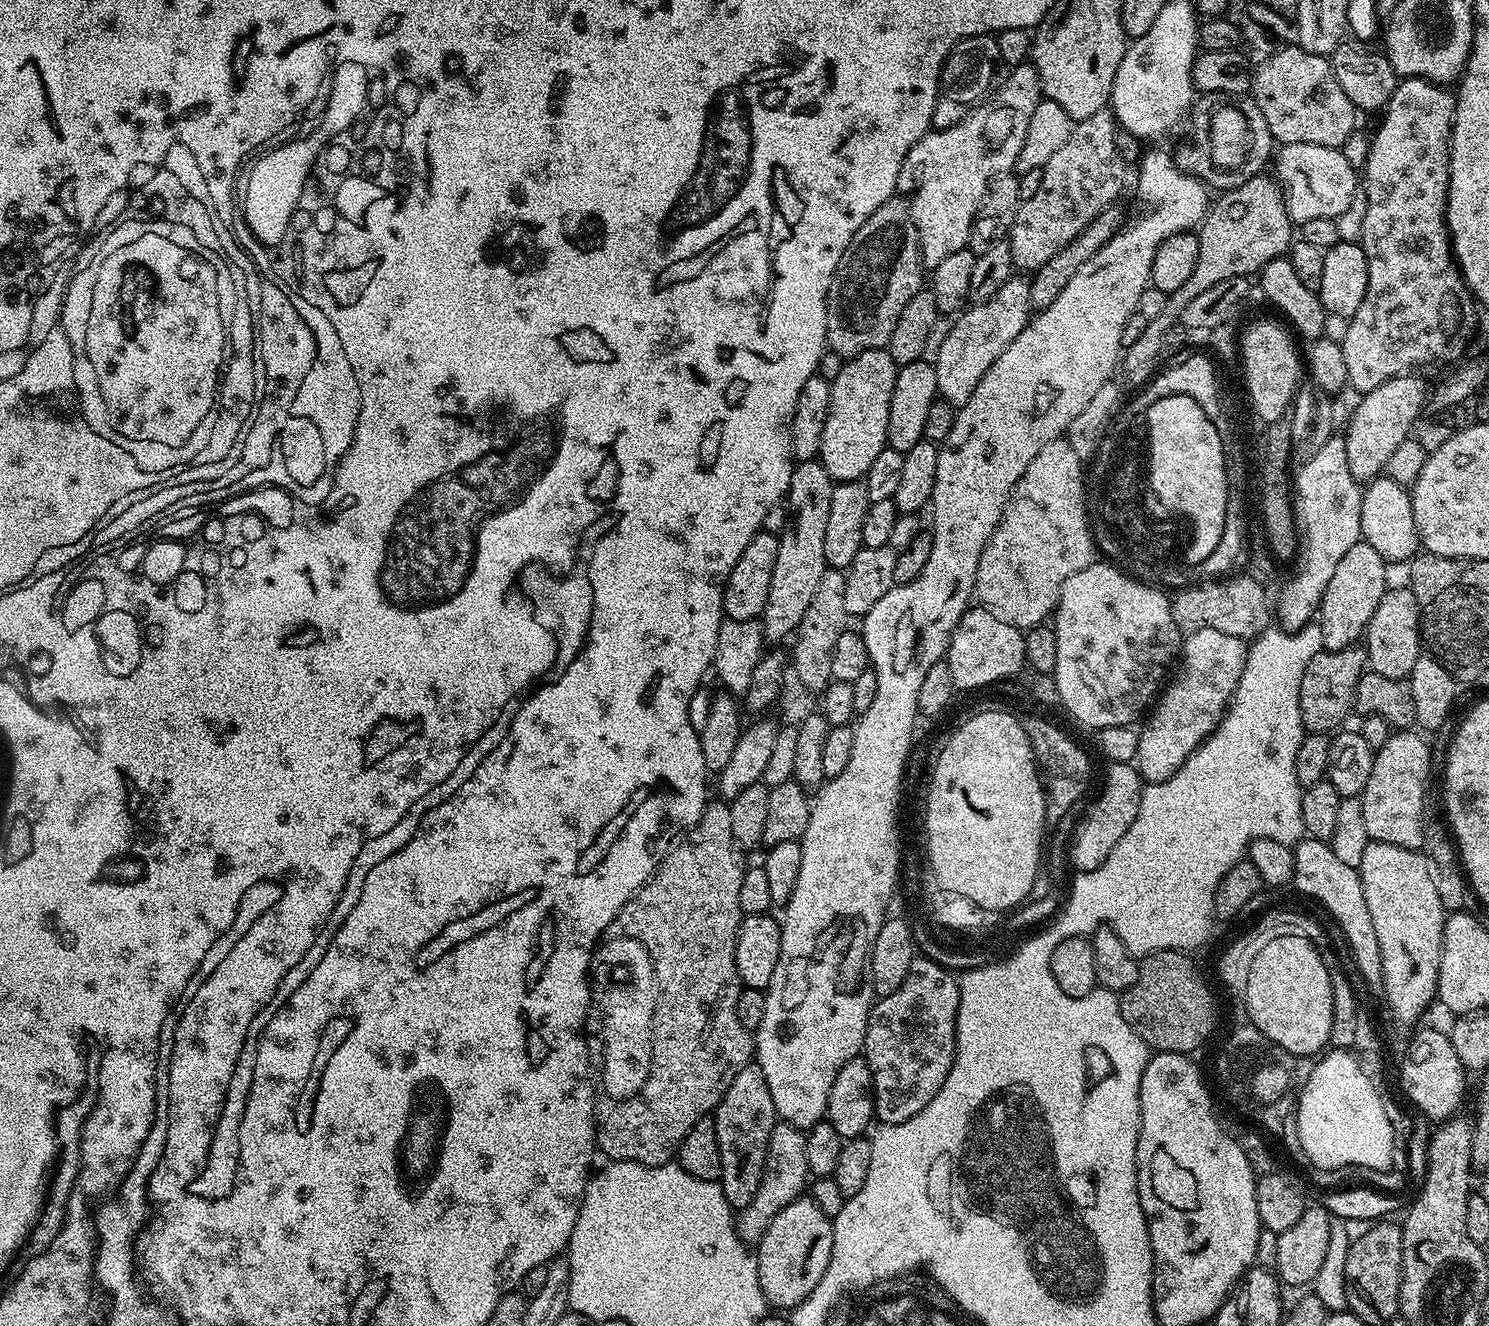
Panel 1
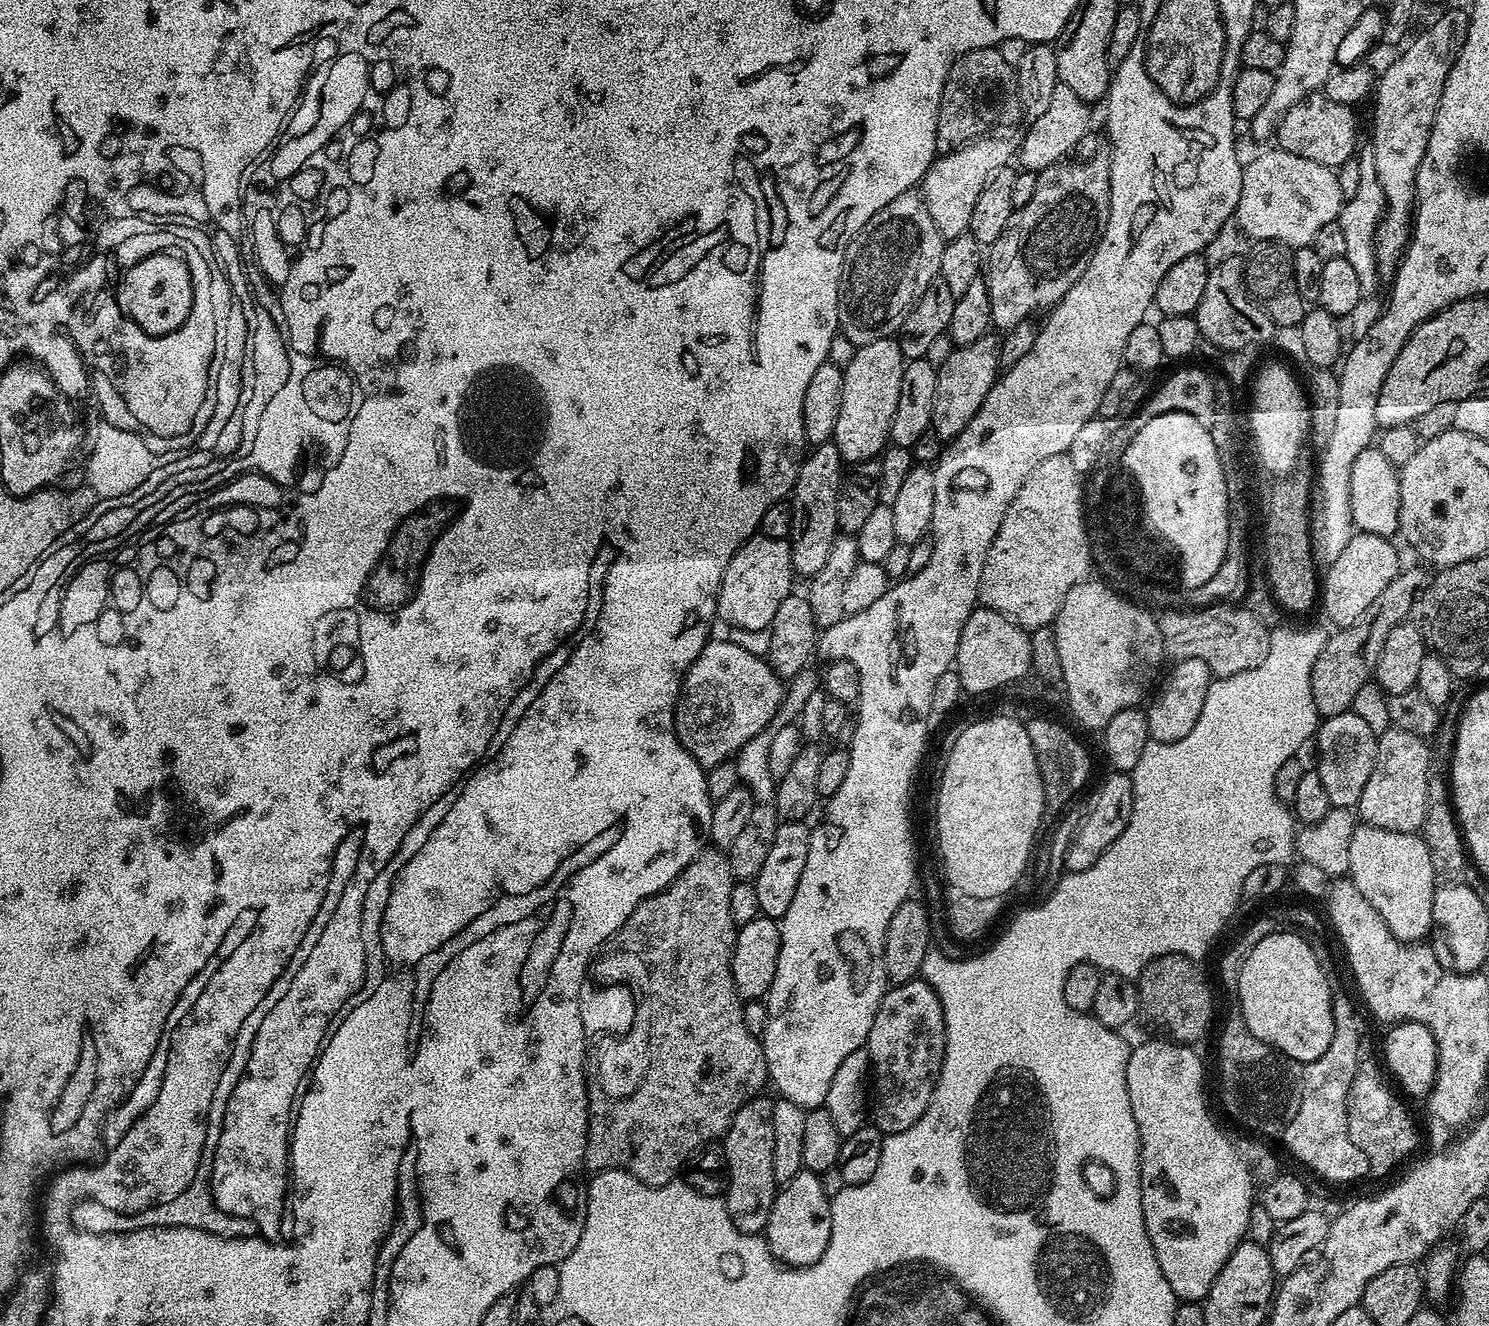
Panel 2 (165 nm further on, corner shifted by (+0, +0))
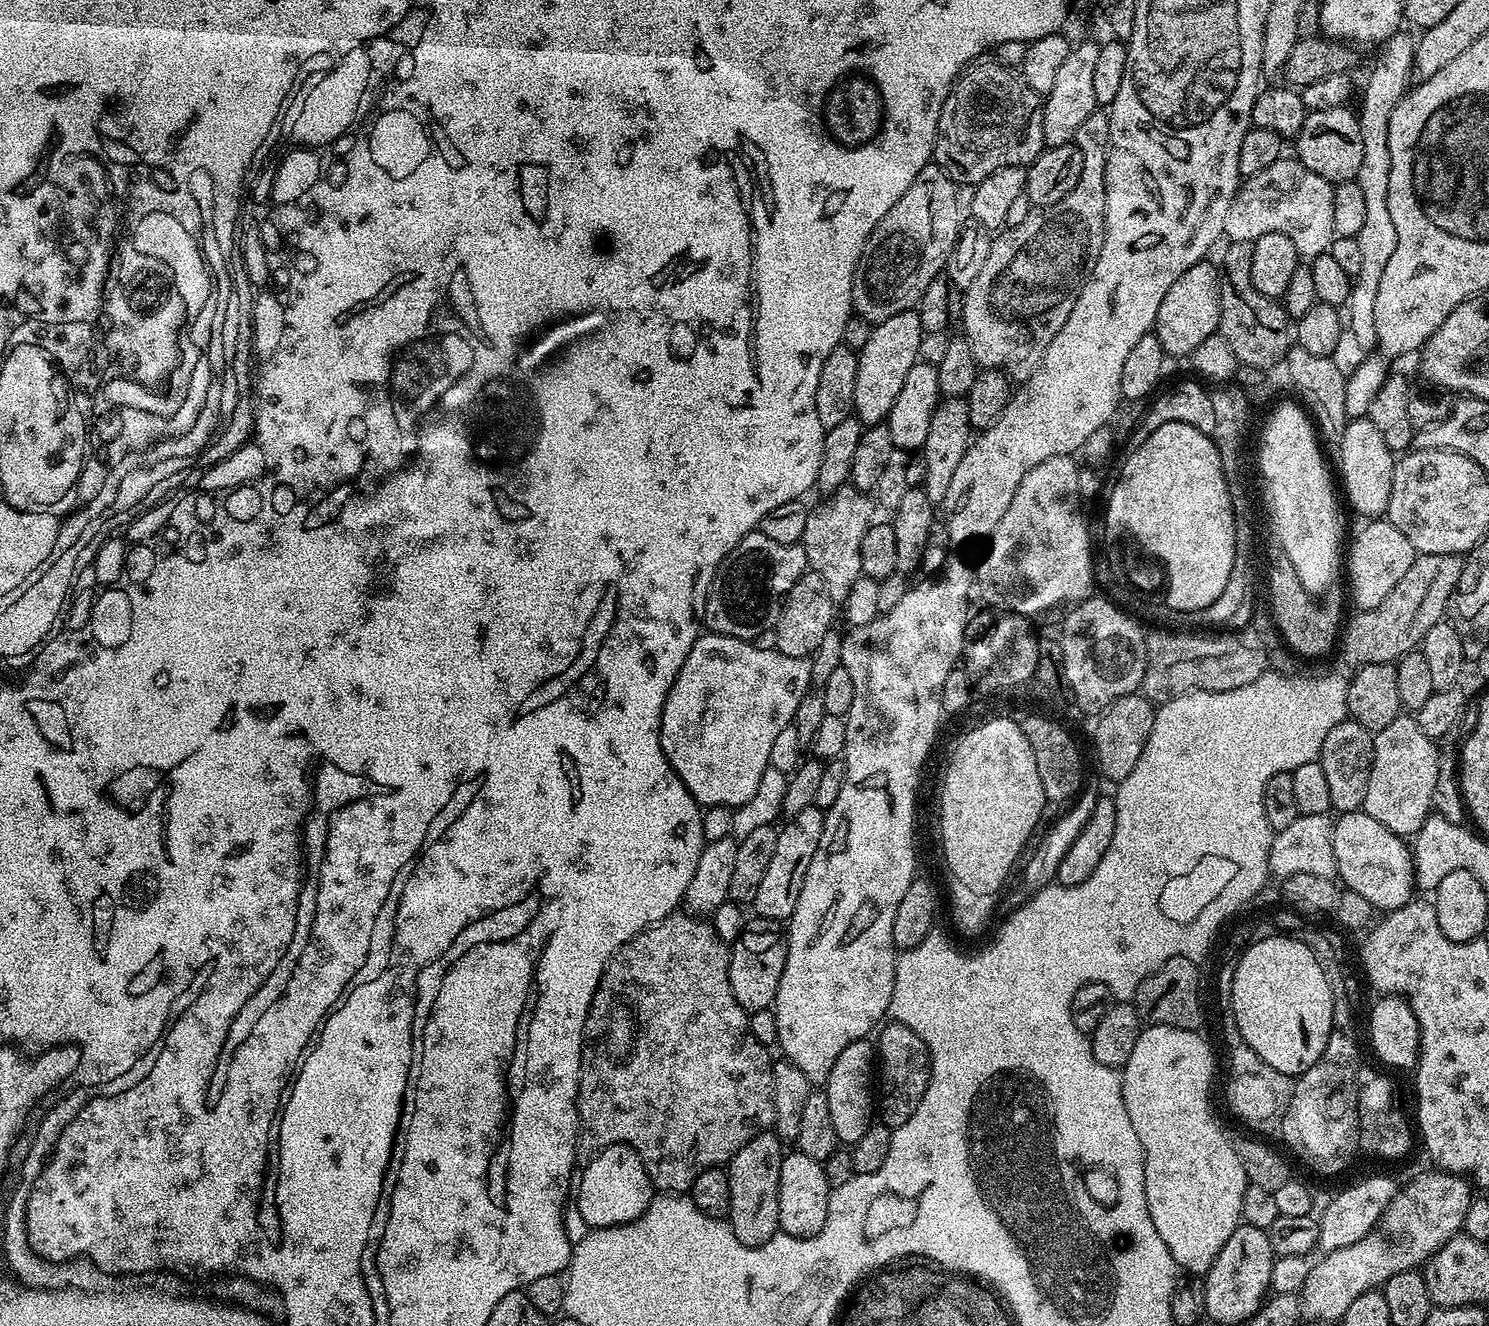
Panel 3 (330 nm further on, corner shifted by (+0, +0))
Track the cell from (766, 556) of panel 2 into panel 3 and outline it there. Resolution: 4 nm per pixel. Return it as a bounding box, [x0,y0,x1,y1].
[702,530,809,642]

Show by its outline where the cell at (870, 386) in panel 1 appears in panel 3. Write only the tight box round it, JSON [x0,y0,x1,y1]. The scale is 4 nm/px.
[854,310,925,424]

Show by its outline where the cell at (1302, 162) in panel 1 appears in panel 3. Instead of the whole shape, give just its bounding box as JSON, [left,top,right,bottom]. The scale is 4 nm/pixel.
[1224,158,1334,258]

